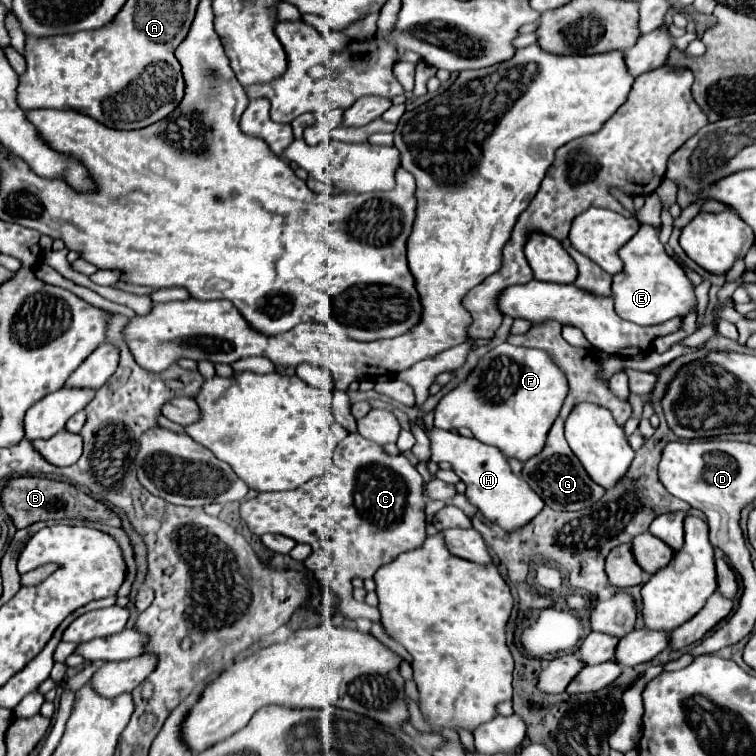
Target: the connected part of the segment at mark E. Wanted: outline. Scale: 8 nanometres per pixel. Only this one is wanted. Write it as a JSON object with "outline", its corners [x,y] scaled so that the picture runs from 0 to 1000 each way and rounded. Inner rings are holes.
{"outline":[[[849,298],[844,311],[831,319],[817,335],[825,345],[825,356],[810,369],[810,390],[815,398],[815,414],[841,430],[873,430],[894,417],[907,419],[921,406],[918,377],[902,358],[902,353],[881,335],[873,321],[873,306],[862,298]]]}

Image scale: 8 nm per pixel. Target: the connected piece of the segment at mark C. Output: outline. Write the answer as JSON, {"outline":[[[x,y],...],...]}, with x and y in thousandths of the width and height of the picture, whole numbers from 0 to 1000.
{"outline":[[[463,573],[447,586],[442,597],[442,620],[418,634],[410,634],[392,649],[349,652],[331,663],[317,665],[317,684],[325,689],[328,700],[339,708],[370,705],[392,718],[407,718],[413,734],[402,742],[405,754],[418,761],[426,779],[434,778],[450,798],[450,808],[460,819],[489,819],[503,824],[503,808],[489,800],[479,800],[466,792],[466,766],[468,763],[495,763],[497,753],[508,745],[521,742],[529,731],[553,726],[563,716],[563,681],[561,681],[561,636],[548,615],[534,602],[513,602],[503,589],[481,581],[476,573]]]}

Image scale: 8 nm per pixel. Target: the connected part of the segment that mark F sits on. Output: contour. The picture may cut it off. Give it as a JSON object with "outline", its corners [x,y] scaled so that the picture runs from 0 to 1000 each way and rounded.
{"outline":[[[664,454],[664,456],[656,456],[648,467],[643,467],[632,478],[630,488],[619,496],[619,501],[611,504],[598,520],[593,520],[579,533],[574,544],[574,562],[590,570],[619,565],[632,583],[659,591],[669,604],[693,610],[709,602],[714,591],[720,591],[720,581],[733,554],[738,552],[749,522],[751,522],[751,501],[746,491],[735,480],[730,480],[730,472],[722,464],[693,462],[693,459],[683,459],[675,454]]]}

